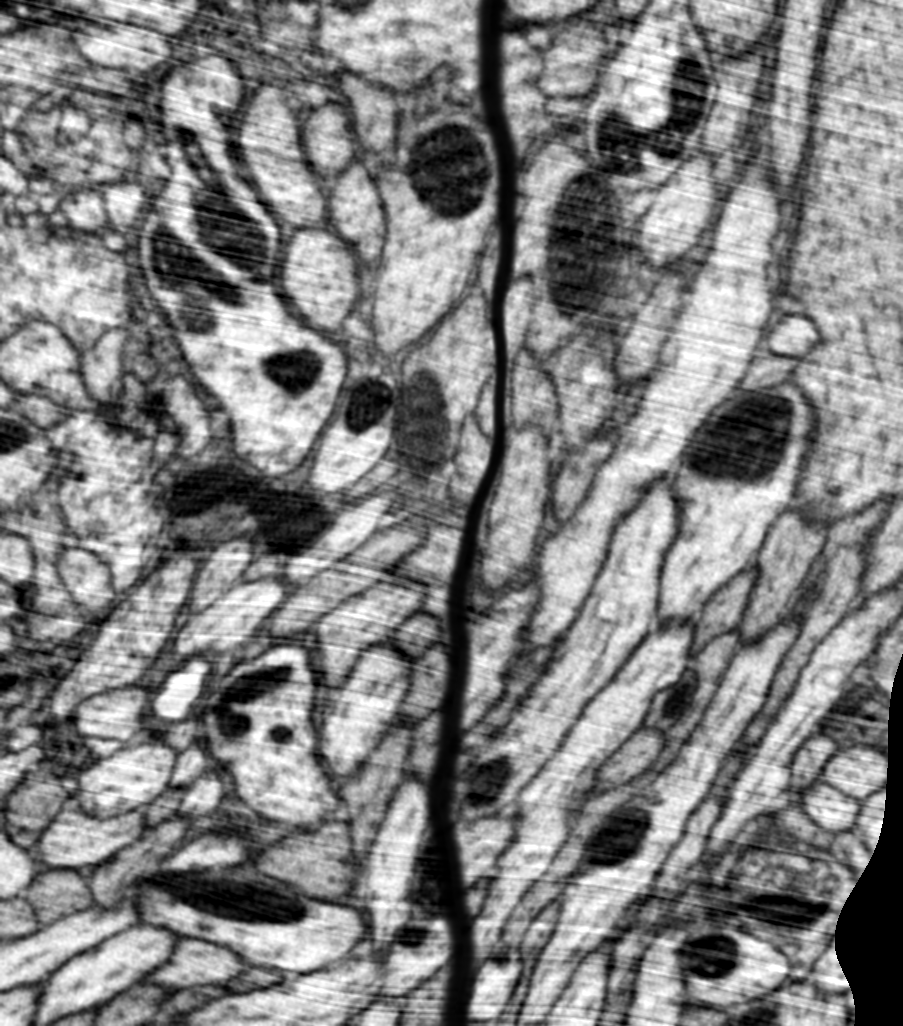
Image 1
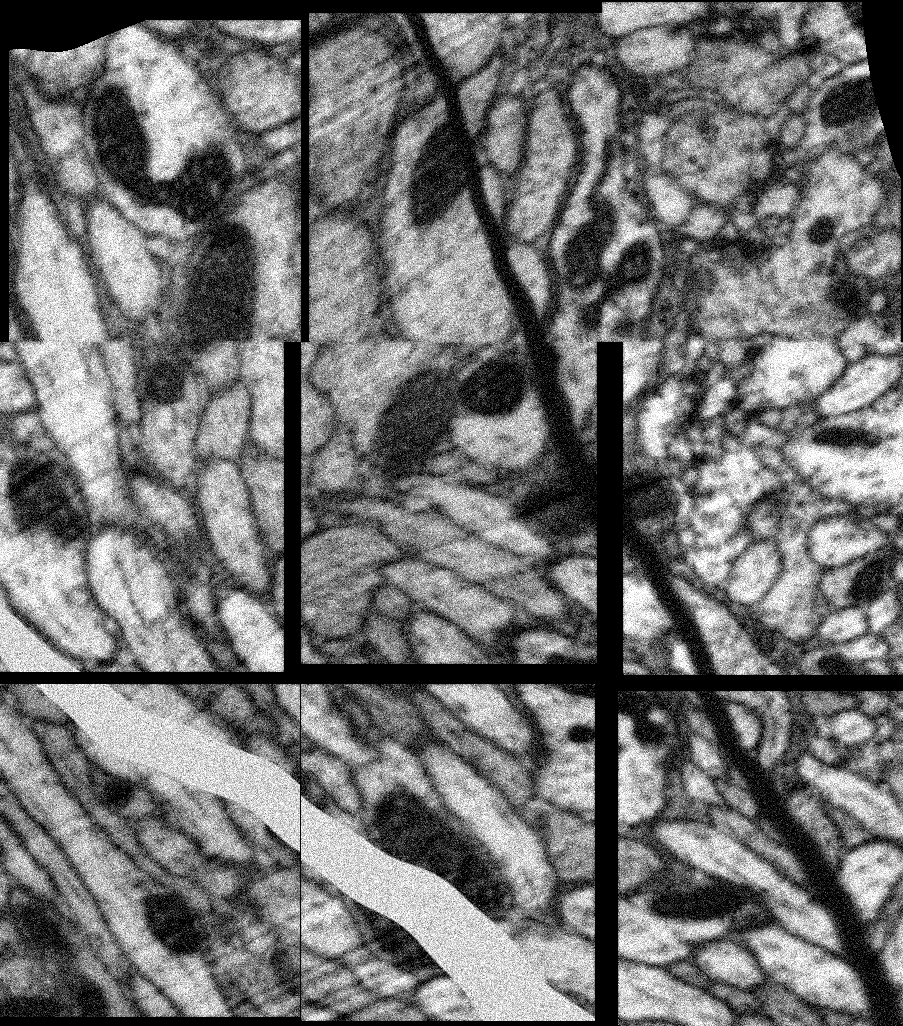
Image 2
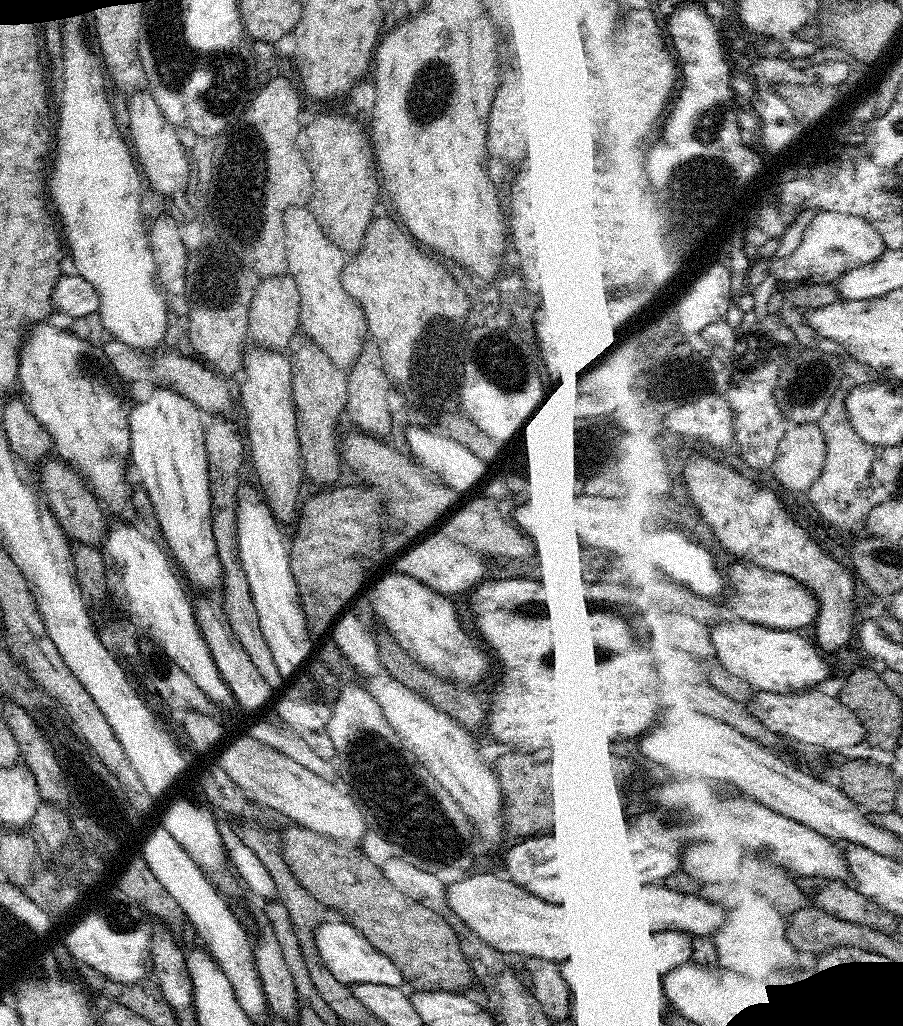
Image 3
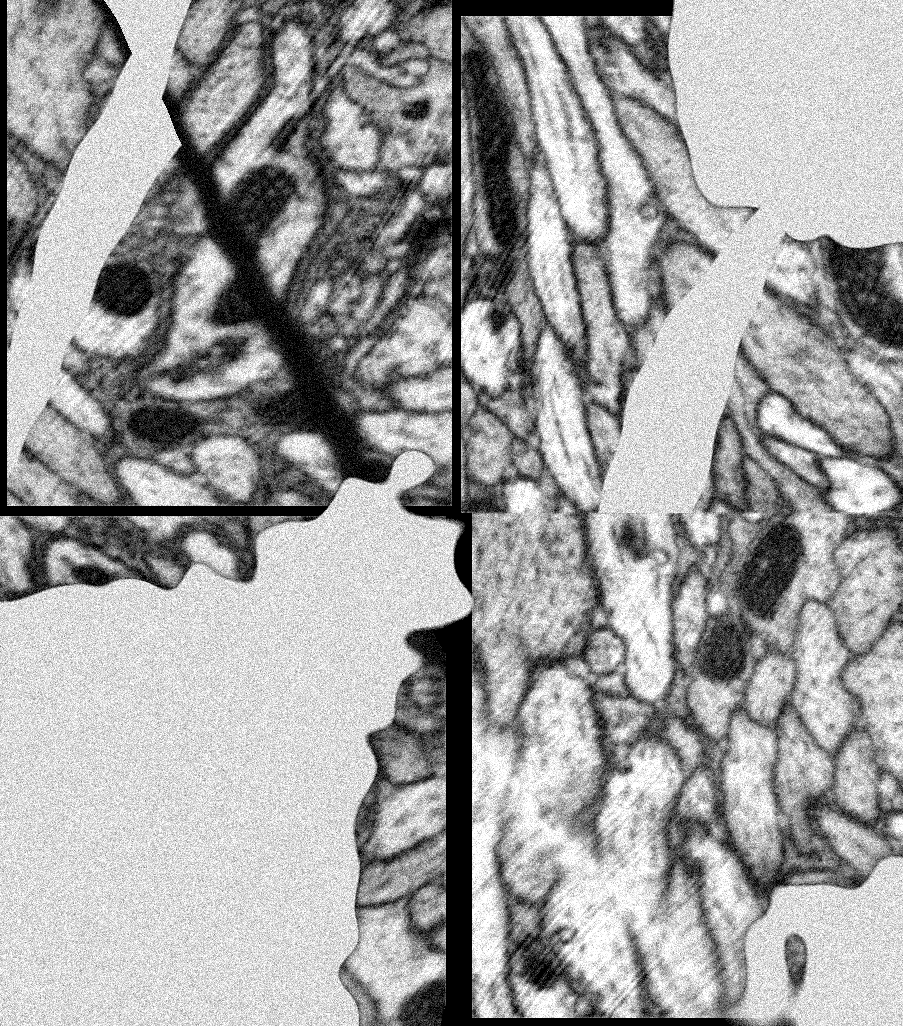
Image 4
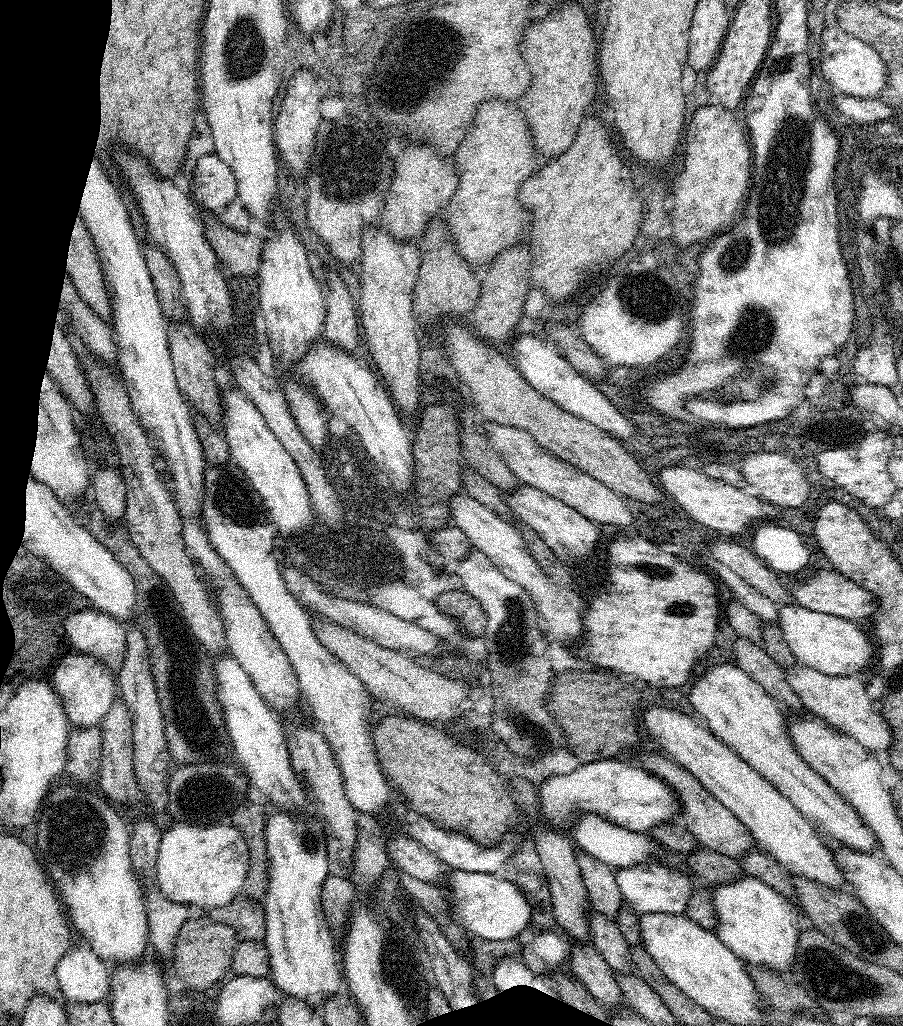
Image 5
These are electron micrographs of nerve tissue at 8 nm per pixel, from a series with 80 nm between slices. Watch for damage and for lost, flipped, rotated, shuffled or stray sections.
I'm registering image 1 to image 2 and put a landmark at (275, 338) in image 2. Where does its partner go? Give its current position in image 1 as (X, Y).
(527, 263)

